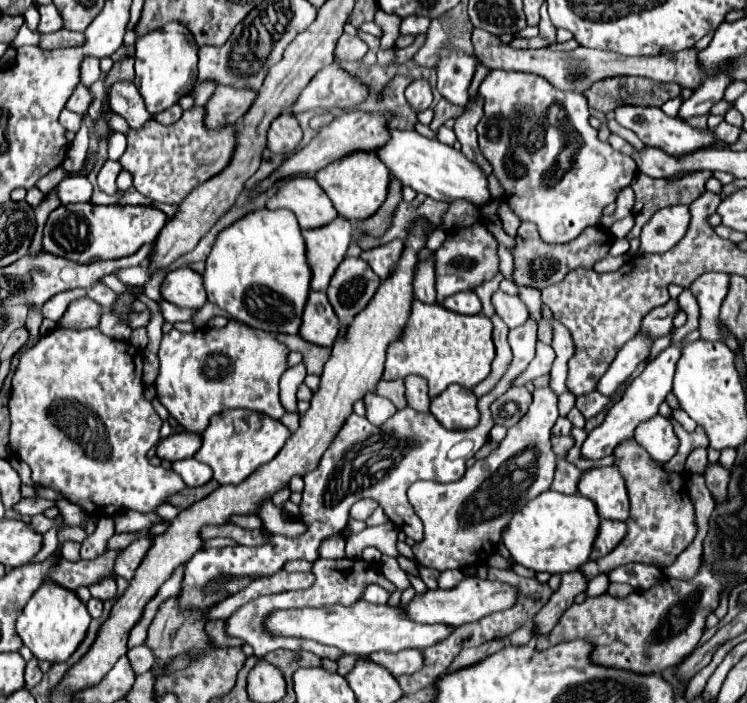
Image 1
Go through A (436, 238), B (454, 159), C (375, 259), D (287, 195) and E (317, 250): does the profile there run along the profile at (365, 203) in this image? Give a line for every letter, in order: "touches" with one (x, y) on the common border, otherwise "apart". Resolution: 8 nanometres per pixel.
A: apart
B: touches (383, 163)
C: apart
D: touches (327, 195)
E: touches (347, 219)

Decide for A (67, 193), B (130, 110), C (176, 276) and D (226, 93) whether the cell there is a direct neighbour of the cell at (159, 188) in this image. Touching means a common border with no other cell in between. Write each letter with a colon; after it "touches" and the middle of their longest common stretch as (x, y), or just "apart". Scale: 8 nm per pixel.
A: apart
B: touches (140, 127)
C: apart
D: touches (211, 127)

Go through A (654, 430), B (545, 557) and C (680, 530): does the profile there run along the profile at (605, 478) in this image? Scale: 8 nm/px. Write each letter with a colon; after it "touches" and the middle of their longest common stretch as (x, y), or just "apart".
A: apart
B: touches (593, 502)
C: touches (625, 488)

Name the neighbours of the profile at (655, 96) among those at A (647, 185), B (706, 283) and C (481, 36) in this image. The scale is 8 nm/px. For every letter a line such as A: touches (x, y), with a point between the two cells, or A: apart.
A: apart
B: apart
C: touches (635, 76)

